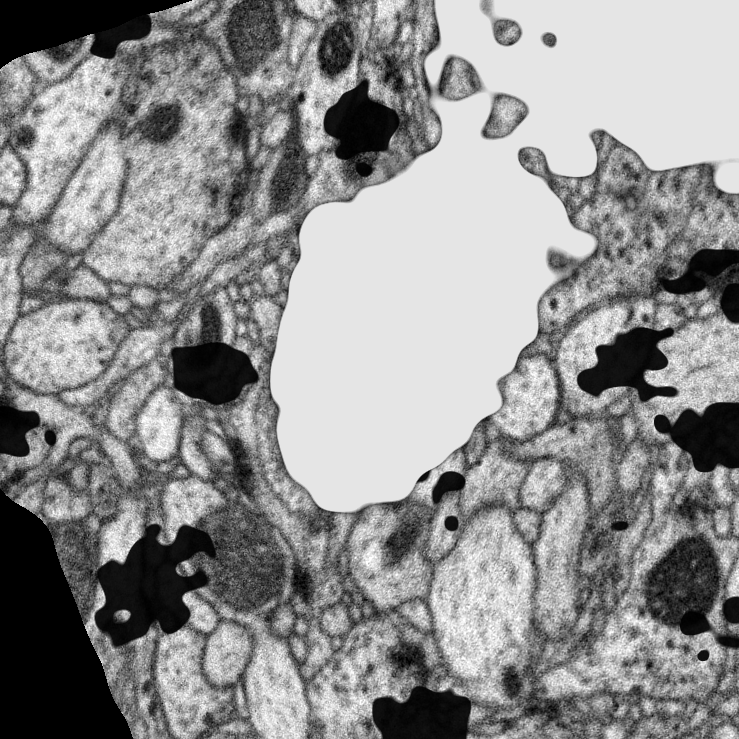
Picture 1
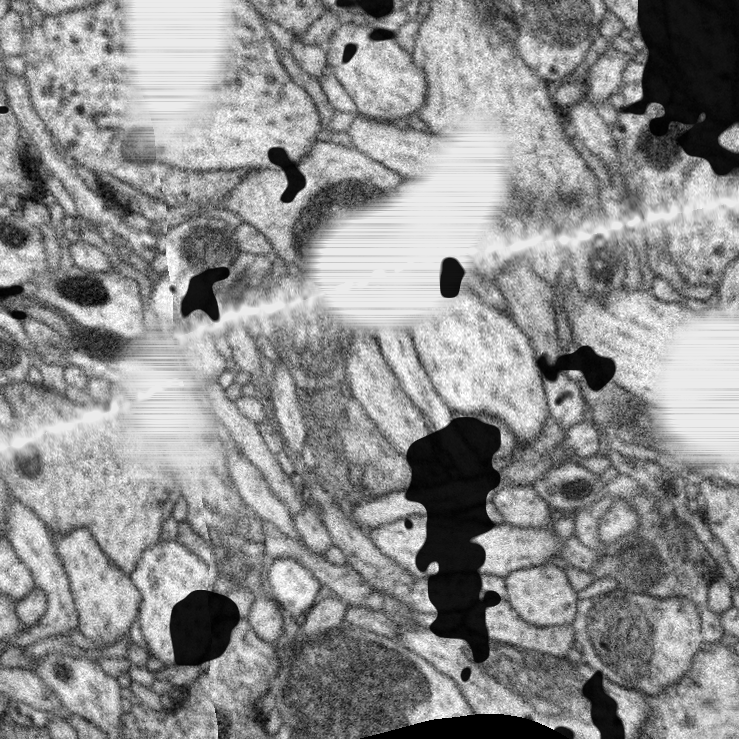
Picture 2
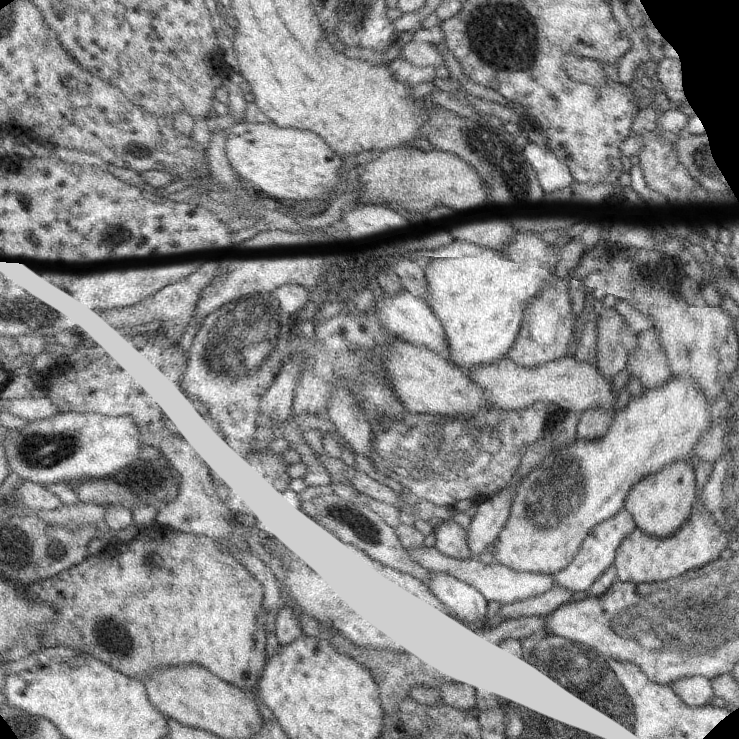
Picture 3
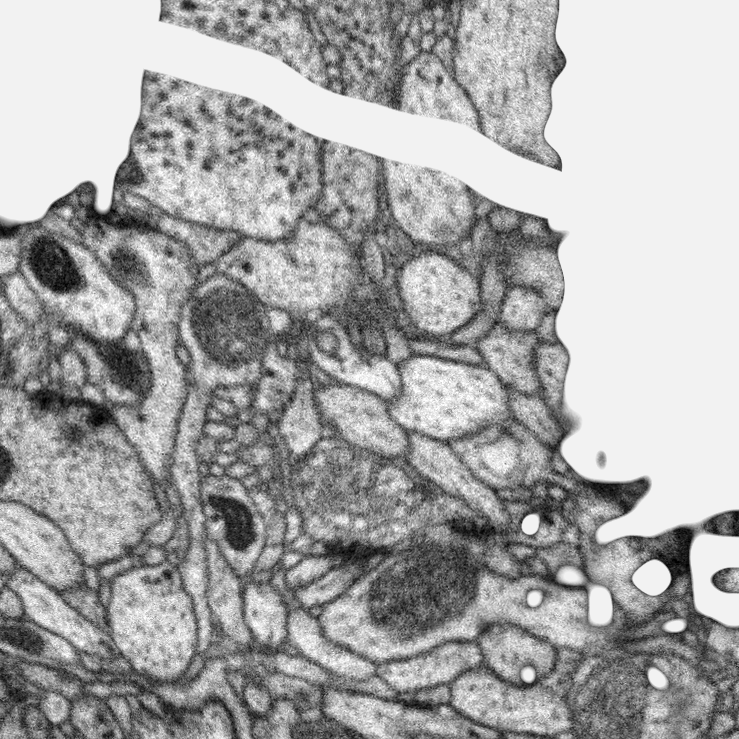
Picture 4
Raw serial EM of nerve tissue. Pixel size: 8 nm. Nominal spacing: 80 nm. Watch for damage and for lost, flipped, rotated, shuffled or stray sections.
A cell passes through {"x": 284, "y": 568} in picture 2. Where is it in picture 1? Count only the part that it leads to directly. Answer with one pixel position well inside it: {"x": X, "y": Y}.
{"x": 157, "y": 428}

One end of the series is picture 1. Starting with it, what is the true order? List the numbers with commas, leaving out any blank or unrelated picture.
1, 4, 3, 2

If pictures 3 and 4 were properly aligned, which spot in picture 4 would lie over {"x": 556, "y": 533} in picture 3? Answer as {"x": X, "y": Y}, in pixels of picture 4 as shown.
{"x": 401, "y": 624}

